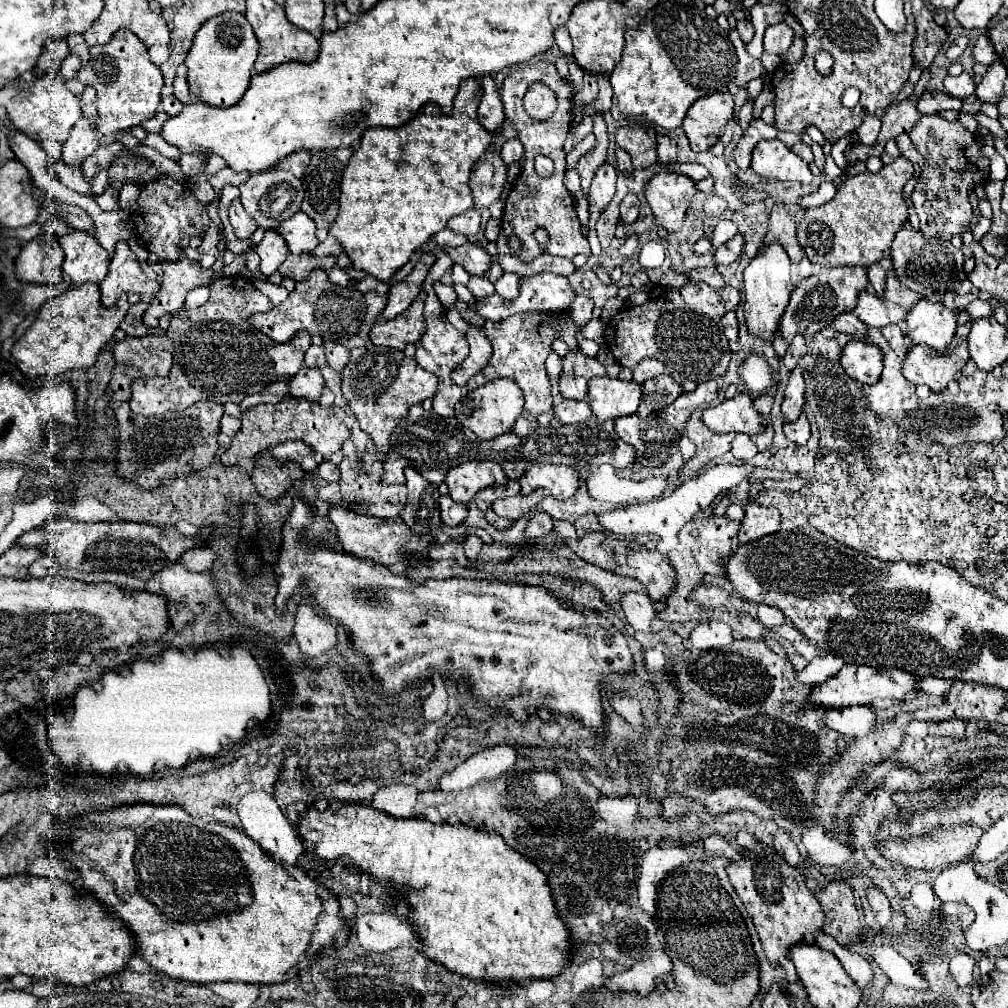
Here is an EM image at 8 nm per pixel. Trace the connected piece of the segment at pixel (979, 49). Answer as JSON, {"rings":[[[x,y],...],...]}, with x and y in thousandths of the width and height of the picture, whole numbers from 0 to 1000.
{"rings":[[[972,36],[970,38],[970,42],[968,42],[968,46],[966,46],[966,52],[964,52],[964,56],[966,56],[966,60],[968,62],[972,62],[972,63],[978,63],[978,65],[982,65],[990,56],[988,56],[988,52],[986,52],[986,48],[984,48],[984,42],[980,40],[980,36]]]}

